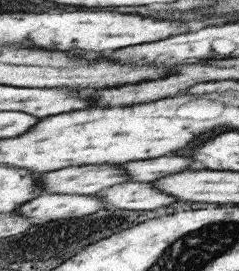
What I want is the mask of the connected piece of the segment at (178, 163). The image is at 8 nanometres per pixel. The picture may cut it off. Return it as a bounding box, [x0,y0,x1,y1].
[121,156,192,182]

